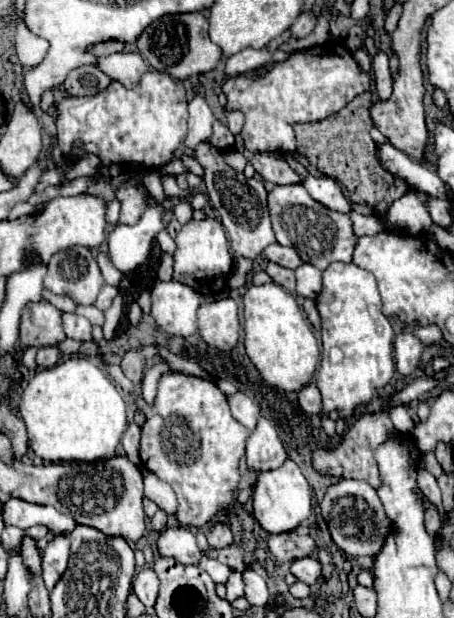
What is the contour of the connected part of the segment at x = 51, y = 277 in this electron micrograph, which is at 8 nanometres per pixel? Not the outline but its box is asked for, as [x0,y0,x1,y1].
[44,247,104,305]

